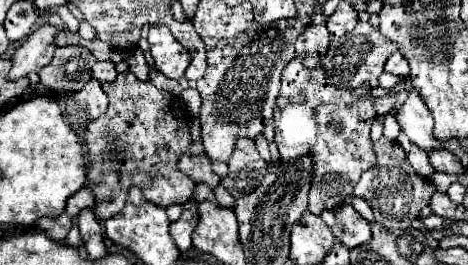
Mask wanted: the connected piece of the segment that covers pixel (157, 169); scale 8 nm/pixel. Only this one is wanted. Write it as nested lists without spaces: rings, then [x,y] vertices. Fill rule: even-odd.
[[[131,72],[117,74],[117,80],[103,84],[105,94],[127,94],[127,90],[135,94],[131,96],[133,106],[117,114],[117,104],[113,106],[109,100],[107,112],[99,116],[91,126],[87,126],[83,138],[83,146],[89,156],[87,186],[95,196],[93,214],[97,216],[97,220],[107,220],[123,210],[131,186],[141,188],[143,198],[161,208],[167,208],[171,204],[183,204],[191,198],[195,190],[195,182],[179,172],[177,160],[183,154],[201,154],[203,146],[199,144],[199,148],[193,148],[195,142],[187,124],[187,108],[181,98],[173,94],[161,94],[161,90],[151,84],[141,84]],[[117,124],[119,130],[127,134],[117,134]]]

